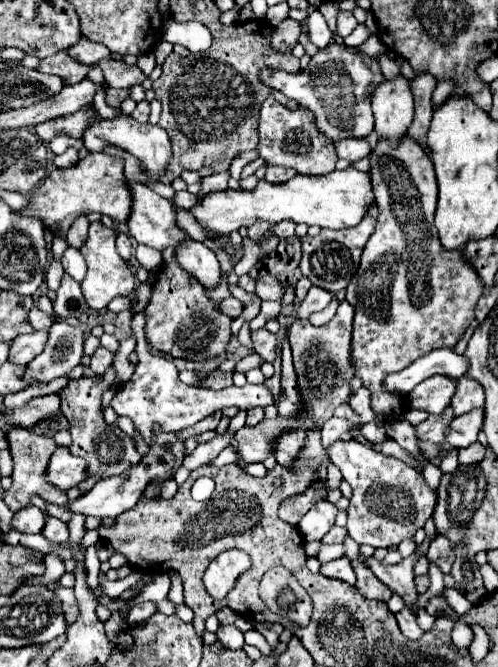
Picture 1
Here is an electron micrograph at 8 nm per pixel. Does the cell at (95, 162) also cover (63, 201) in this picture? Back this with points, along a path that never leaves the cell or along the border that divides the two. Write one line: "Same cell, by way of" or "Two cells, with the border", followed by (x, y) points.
Same cell, by way of (68, 201)

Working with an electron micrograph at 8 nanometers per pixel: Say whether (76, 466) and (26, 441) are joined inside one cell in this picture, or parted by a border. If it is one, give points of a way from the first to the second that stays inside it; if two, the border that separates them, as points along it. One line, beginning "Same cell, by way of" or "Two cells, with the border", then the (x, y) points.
Two cells, with the border (57, 447), (53, 456), (50, 457), (44, 478), (49, 484), (66, 492)

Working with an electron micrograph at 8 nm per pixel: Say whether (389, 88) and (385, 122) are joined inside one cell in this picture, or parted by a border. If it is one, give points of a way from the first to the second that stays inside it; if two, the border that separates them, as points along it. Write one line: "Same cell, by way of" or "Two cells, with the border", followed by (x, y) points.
Same cell, by way of (382, 104)

